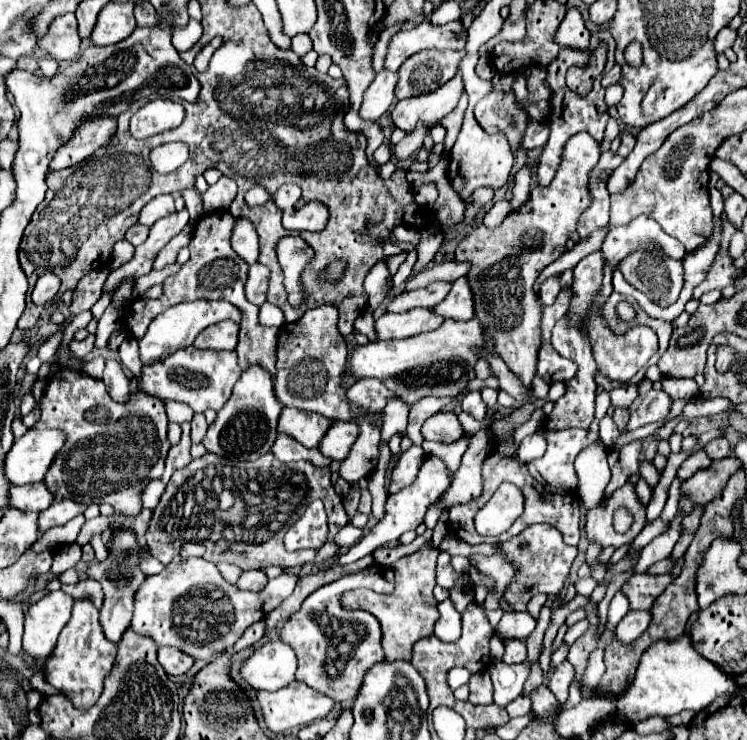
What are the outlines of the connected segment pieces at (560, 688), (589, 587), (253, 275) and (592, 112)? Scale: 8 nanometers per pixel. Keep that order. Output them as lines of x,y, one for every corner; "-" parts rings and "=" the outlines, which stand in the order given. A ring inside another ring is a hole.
568,661
560,663
554,669
554,673
552,673
550,681
548,681
548,689
556,695
556,699
560,703
564,703
568,699
568,687
570,687
572,679
574,679
574,667
=
589,577
587,579
579,578
575,582
577,594
582,595
584,597
589,597
597,585
598,582
592,577
=
256,263
250,267
248,281
246,281
246,299
250,303
264,303
266,301
266,291
268,291
268,277
270,269
=
598,29
596,33
591,34
590,44
586,51
578,51
578,49
572,49
572,47
562,47
558,57
546,67
548,69
548,87
552,89
552,105
550,105
550,139
542,151
542,157
538,161
538,167
536,167
536,175
538,175
538,183
540,185
548,185
554,175
556,175
556,169
562,161
562,151
564,151
564,145
566,141
581,131
588,131
591,136
600,144
605,135
606,121
608,121
608,107
604,100
605,88
601,84
603,75
598,76
598,79
594,80
592,91
586,93
586,95
578,95
574,91
570,91
564,83
564,75
566,75
566,67
570,65
576,65
576,63
584,63
586,57
590,55
590,51
594,51
599,45
600,39
604,39
608,45
610,45
610,51
608,51
608,61
606,61
605,68
602,74
607,73
612,69
614,65
614,51
616,51
616,41
612,39
610,31
608,29

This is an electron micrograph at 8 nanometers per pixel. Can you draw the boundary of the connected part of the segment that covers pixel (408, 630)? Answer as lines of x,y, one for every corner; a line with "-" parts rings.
426,545
418,553
402,557
398,559
396,565
392,565
396,573
396,587
392,593
384,595
384,593
374,593
370,589
354,589
354,591
342,593
340,597
340,605
346,611
364,609
376,615
376,619
380,619
380,625
384,631
382,647
388,661
410,661
414,643
434,633
434,625
440,617
436,607
438,601
432,595
432,589
436,585
436,559
438,559
438,549
432,549
430,545

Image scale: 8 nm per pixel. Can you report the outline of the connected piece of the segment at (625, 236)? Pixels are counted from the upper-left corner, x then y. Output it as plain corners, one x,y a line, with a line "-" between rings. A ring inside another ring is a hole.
640,215
630,225
614,227
608,231
602,245
602,255
606,263
618,265
624,257
628,257
628,253
638,251
640,245
646,247
646,243
650,245
652,241
658,243
662,253
672,259
682,259
686,253
684,245
674,241
654,219

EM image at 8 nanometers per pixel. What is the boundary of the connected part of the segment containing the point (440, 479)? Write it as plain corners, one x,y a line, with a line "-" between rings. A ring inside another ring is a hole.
428,455
428,457
424,459
420,471
418,471
416,481
414,481
410,487
402,489
400,493
394,493
394,495
388,497
388,501
386,501
386,517
384,517
370,533
366,533
354,547
350,547
346,553
342,553
340,559
338,559
338,565
354,563
354,561
370,555
370,553
372,553
374,549
378,549
380,545
390,543
390,541
398,541
402,533
406,533
406,531
410,531
410,529
416,529
416,527
424,521
424,513
426,513
428,505
434,503
448,487
450,487
450,473
448,473
446,463
444,463
442,459
438,459
436,455

